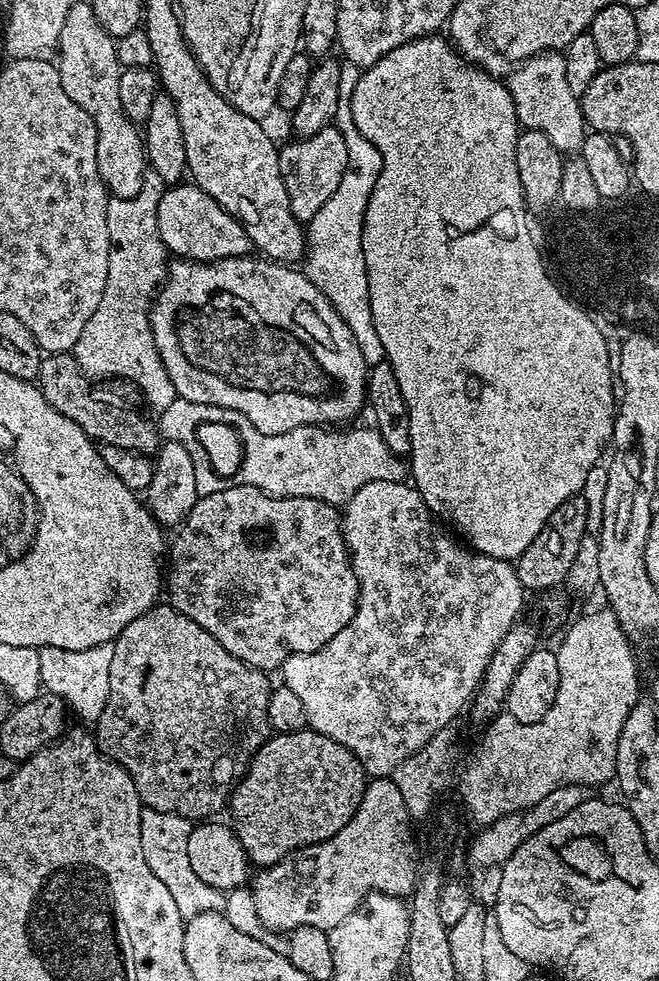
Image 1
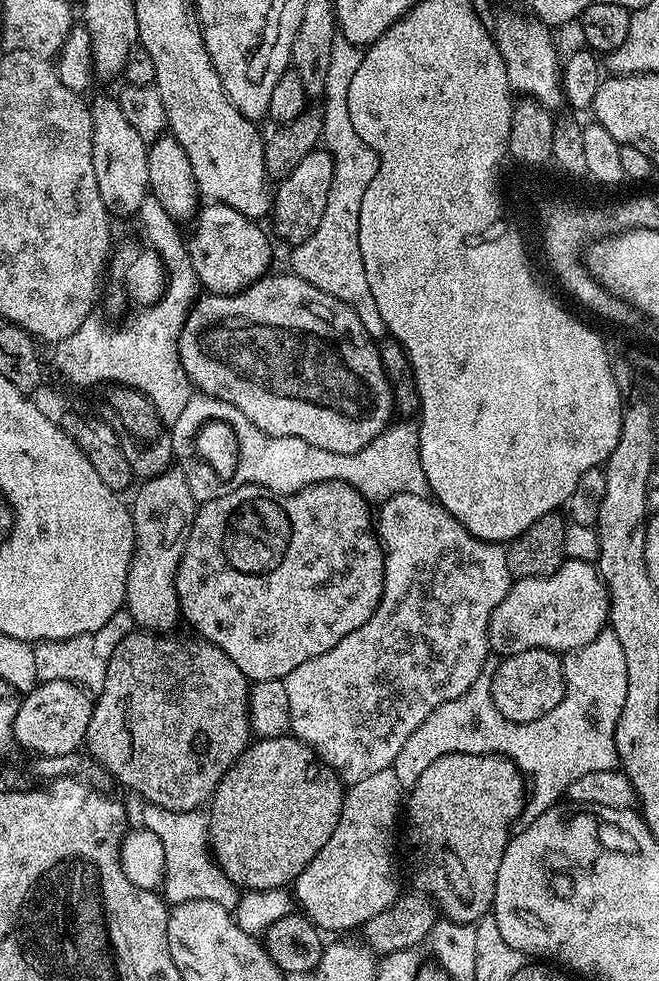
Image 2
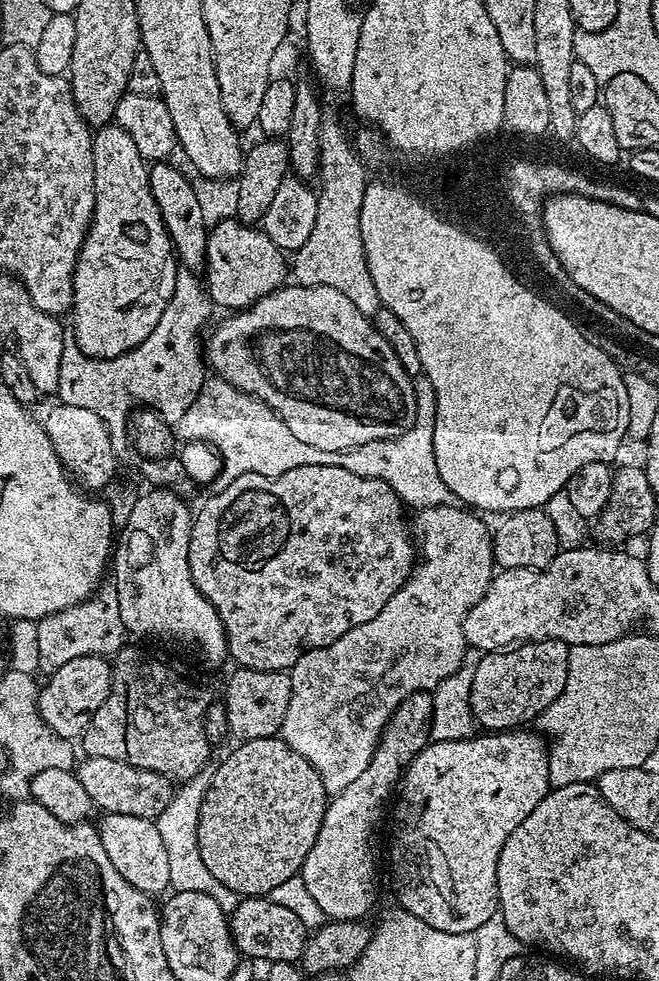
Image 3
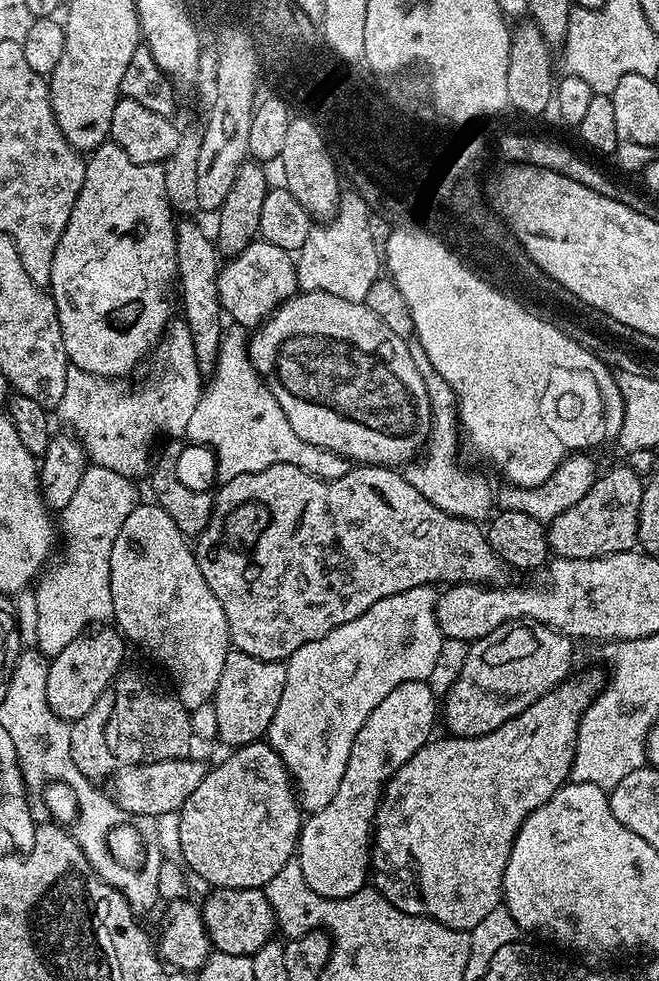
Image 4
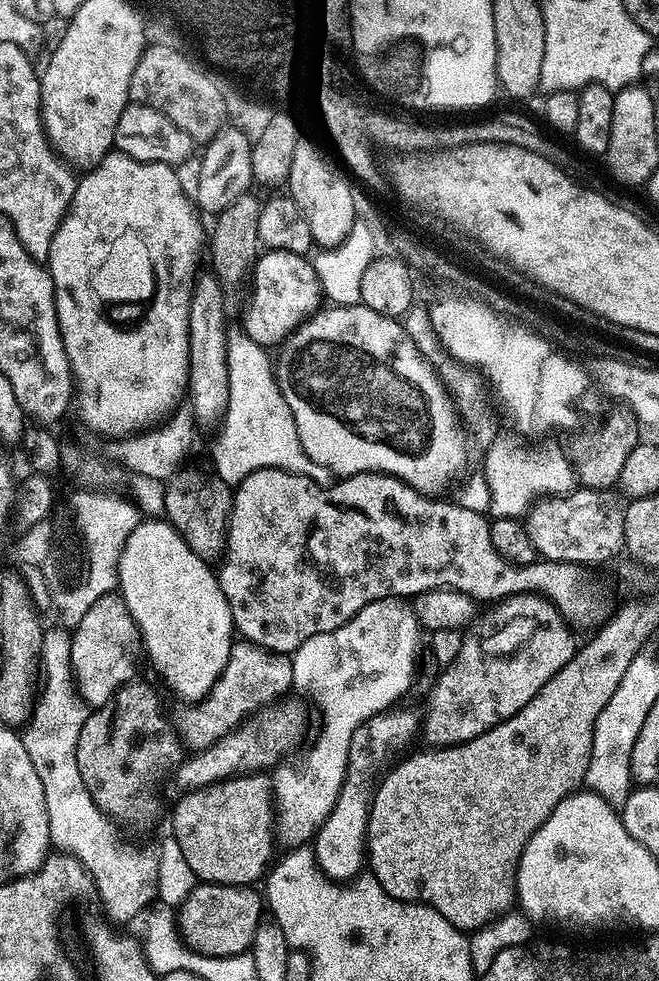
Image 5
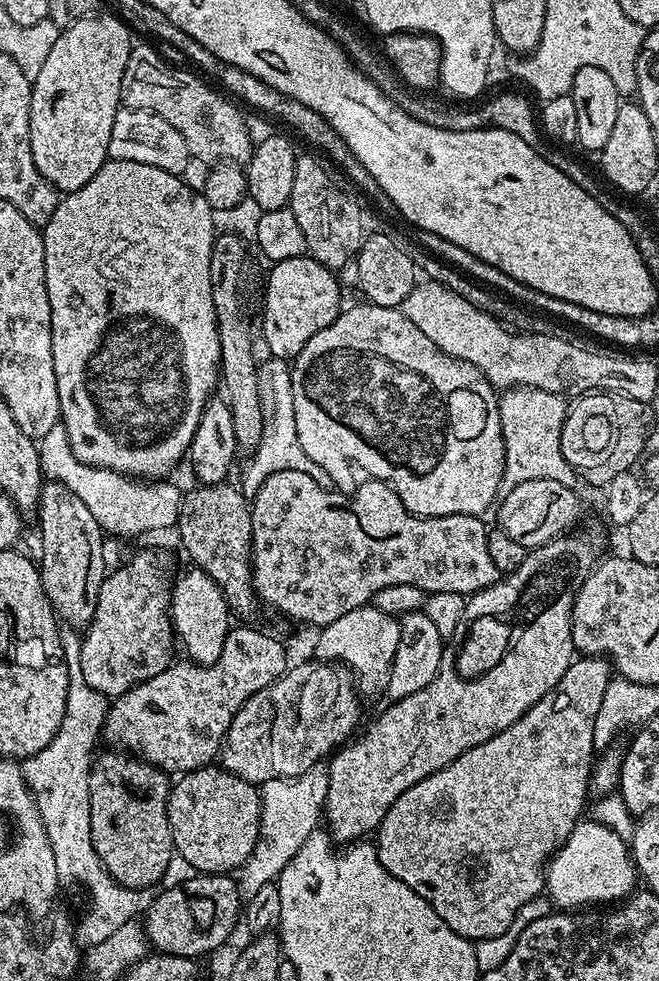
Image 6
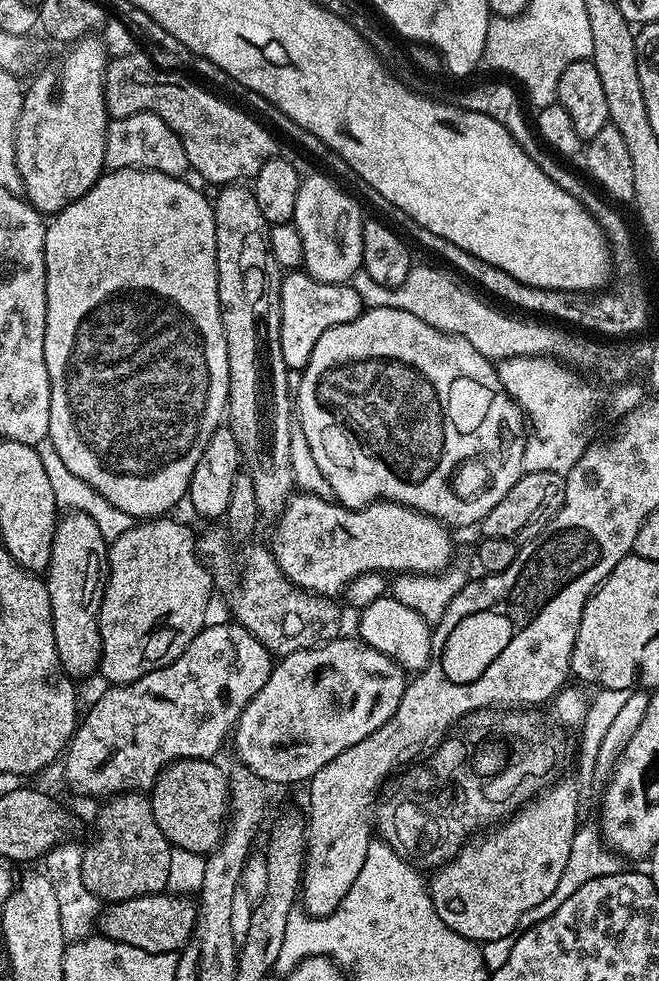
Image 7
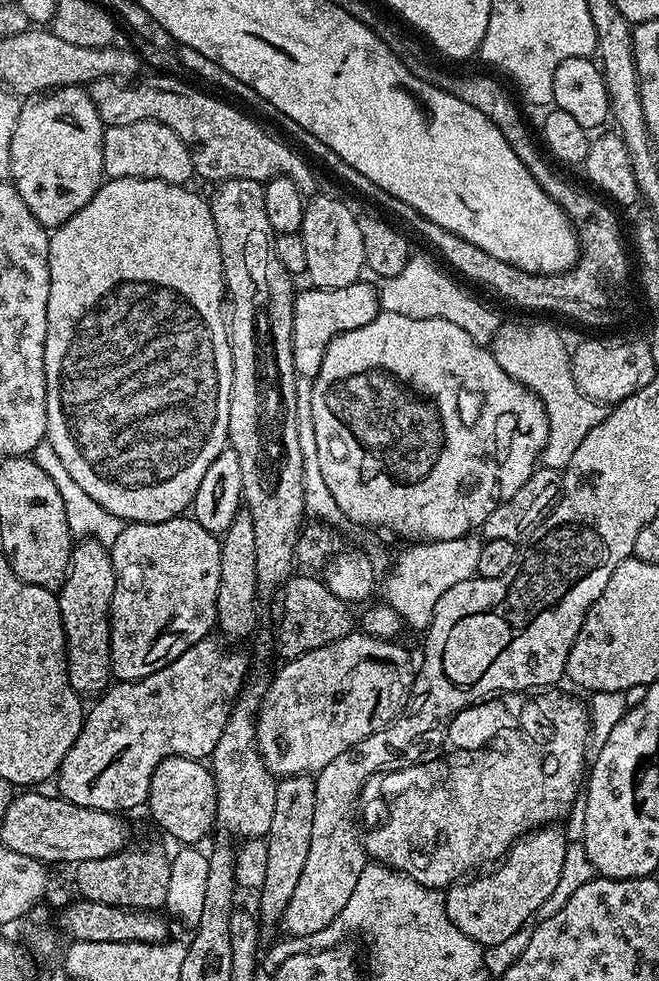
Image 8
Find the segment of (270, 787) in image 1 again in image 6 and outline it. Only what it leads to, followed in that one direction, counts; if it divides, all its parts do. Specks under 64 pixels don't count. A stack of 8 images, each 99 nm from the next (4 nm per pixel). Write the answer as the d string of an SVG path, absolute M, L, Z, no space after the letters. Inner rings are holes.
M220 766L185 772L168 790L168 821L175 855L186 858L200 874L232 874L244 867L260 833L260 789Z

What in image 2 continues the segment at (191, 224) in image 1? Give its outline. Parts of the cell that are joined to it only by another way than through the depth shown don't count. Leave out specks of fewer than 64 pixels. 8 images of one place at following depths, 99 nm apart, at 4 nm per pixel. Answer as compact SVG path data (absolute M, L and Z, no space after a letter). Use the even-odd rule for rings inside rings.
M208 202L197 211L194 223L196 229L187 233L186 247L194 274L198 274L201 285L209 293L228 295L240 292L253 281L269 275L273 241L267 231L264 233L259 228L261 225L257 221L251 220L246 214L238 214L238 210L225 204Z

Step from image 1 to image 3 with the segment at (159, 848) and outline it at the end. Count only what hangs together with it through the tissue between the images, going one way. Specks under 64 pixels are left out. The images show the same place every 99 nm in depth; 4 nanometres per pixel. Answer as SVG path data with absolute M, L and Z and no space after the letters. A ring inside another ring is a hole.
M209 755L207 762L199 768L198 773L188 776L181 783L183 785L181 787L179 785L175 789L169 805L162 810L162 814L156 817L155 824L168 857L170 888L180 893L207 894L218 902L224 913L230 914L237 908L240 897L229 887L223 886L222 882L219 882L218 878L215 878L214 874L206 869L198 851L197 840L198 813L201 810L202 798L211 783L214 782L214 776L218 774L218 766L221 765L221 762L222 758L219 755Z

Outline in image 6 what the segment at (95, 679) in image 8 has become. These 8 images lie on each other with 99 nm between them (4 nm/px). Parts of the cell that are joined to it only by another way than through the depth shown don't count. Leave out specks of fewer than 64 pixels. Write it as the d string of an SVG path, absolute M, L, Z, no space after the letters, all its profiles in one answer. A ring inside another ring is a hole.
M45 479L40 488L38 517L40 516L40 556L38 567L42 590L67 627L87 629L98 606L98 594L106 575L104 568L104 540L102 522L91 512L78 494L72 493L62 482Z

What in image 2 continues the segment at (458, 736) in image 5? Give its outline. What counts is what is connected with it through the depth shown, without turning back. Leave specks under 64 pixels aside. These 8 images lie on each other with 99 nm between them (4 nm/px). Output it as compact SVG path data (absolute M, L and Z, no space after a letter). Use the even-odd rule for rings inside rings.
M549 648L527 649L524 652L513 652L505 655L497 666L496 673L490 676L494 706L512 724L525 724L542 718L564 697L564 674L566 665L561 657Z

